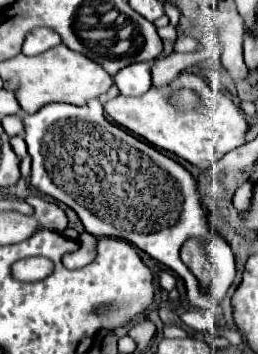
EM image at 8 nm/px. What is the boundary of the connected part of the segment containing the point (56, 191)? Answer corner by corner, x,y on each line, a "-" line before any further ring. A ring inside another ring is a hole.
98,99
82,107
74,105
70,115
74,119
64,119
64,107
58,113
56,103
46,105
46,111
40,109
36,115
20,113
20,117
26,127
24,141
32,157
30,179
40,193
72,207
90,235
124,239
164,263
184,281
188,301
202,315
206,310
221,314
222,297
236,273
234,255
224,239
208,229
198,185
180,163
122,127
108,123
-
186,239
200,239
206,247
206,255
214,265
214,277
208,285
198,283
180,261
180,247

